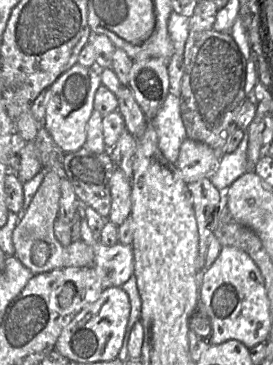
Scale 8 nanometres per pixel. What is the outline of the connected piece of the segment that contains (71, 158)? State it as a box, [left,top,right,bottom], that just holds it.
[64,146,115,218]

